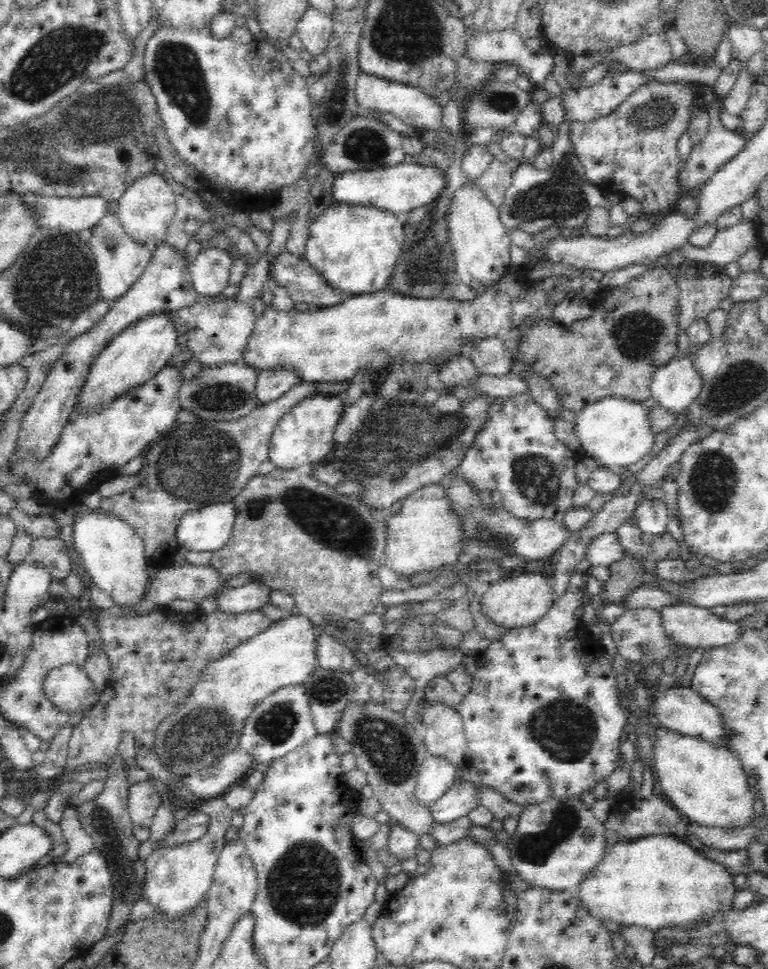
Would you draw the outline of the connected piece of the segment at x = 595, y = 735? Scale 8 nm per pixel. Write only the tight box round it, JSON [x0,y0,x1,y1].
[455,573,628,806]

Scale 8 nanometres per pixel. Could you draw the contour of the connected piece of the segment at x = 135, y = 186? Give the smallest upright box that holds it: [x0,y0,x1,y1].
[115,170,175,240]

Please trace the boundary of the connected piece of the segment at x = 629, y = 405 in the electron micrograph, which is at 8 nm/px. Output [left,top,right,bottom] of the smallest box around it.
[572,397,655,469]

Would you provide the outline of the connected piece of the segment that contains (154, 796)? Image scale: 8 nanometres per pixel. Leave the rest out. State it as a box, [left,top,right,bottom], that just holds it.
[127,785,161,828]

